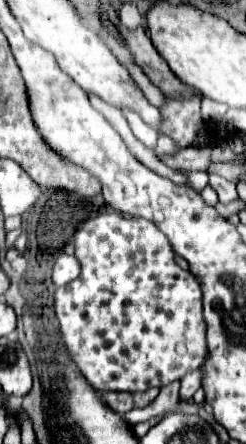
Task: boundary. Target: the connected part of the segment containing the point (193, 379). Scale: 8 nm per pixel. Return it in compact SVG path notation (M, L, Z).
M195 370L195 372L187 374L187 376L181 380L179 400L189 400L189 398L195 394L195 390L201 386L199 382L201 382L201 372L199 372L199 370Z

